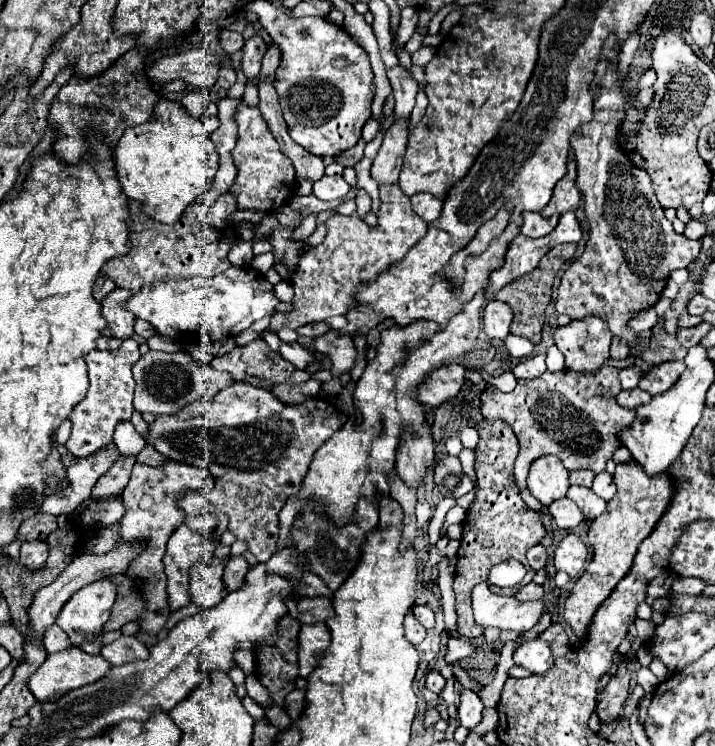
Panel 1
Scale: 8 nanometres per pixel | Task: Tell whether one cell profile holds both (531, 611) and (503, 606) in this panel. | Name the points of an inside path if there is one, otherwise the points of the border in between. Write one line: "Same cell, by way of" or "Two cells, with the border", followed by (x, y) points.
Same cell, by way of (517, 611)

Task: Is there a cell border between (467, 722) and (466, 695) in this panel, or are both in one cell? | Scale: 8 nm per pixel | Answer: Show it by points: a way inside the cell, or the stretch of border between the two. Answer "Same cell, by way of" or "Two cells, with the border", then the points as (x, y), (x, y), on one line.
Same cell, by way of (465, 719)

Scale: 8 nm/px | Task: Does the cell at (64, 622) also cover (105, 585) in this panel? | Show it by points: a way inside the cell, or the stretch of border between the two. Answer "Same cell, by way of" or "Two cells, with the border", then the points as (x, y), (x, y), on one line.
Same cell, by way of (66, 610)

